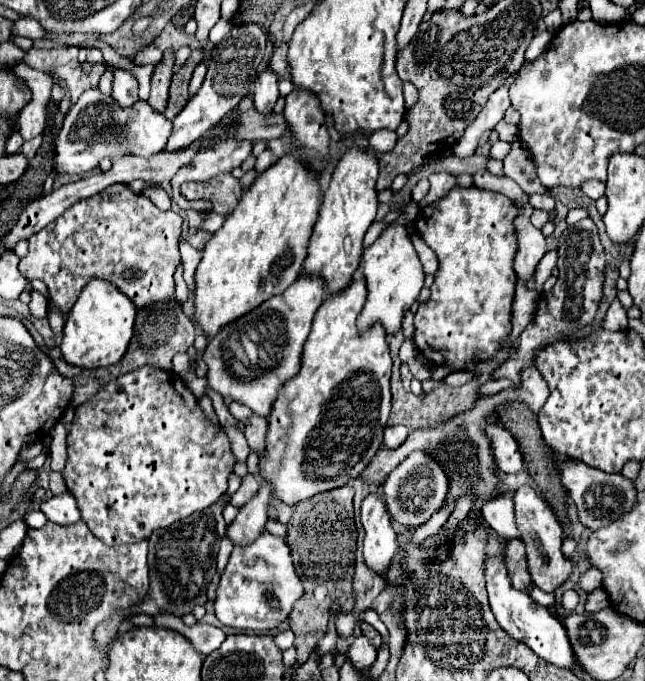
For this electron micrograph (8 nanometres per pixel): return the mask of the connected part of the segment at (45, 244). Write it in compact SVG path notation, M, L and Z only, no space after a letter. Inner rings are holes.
M109 185L101 193L95 193L87 201L77 201L63 215L59 215L45 229L29 239L29 253L19 261L19 271L25 279L41 279L49 291L49 307L59 309L63 315L75 305L81 289L89 279L107 279L121 293L125 293L137 309L145 305L157 305L169 301L175 293L173 273L181 263L179 239L183 219L173 211L161 211L143 193L135 193L129 185Z

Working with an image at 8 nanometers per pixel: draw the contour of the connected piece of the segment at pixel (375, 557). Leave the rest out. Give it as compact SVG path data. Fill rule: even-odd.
M369 495L363 501L361 521L365 527L365 543L363 543L365 563L375 575L385 579L397 555L397 541L389 513L379 495Z

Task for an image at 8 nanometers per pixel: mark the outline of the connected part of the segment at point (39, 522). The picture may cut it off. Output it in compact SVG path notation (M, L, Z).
M29 509L25 513L23 521L27 523L27 527L43 527L47 523L47 517L41 511L37 511L37 509Z

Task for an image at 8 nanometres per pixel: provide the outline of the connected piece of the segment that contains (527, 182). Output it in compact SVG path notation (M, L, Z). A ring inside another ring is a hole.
M515 141L509 155L503 159L505 177L513 179L527 195L531 193L531 183L537 183L537 175L533 169L533 159L525 149L523 141Z

